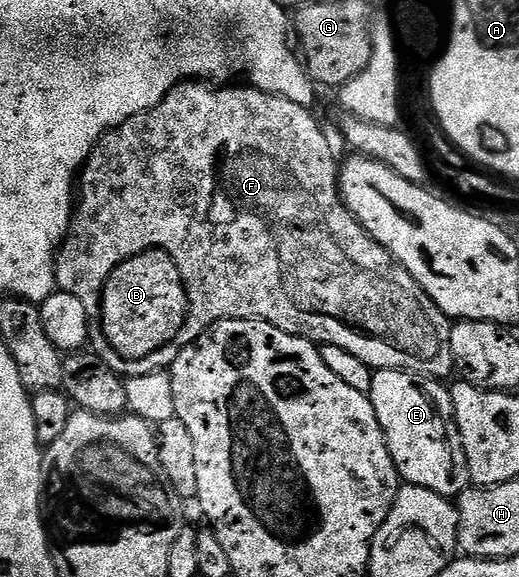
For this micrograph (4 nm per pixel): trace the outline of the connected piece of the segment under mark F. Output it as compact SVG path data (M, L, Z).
M184 81L178 83L168 95L153 108L152 111L145 113L137 113L133 117L129 117L129 121L125 121L121 125L117 125L111 131L105 132L97 141L97 145L89 153L89 157L83 162L82 171L77 175L77 198L74 208L71 213L71 224L67 230L67 236L63 238L63 243L59 246L55 257L55 282L58 290L76 295L85 305L88 313L94 312L100 306L100 295L103 292L103 287L106 284L107 278L115 269L126 259L132 258L134 255L141 254L142 251L153 250L159 248L165 253L171 255L173 261L180 270L180 277L183 278L184 289L187 290L187 315L181 325L180 332L173 337L171 343L165 344L158 352L144 359L137 360L133 363L133 371L136 375L147 375L151 371L170 368L171 362L179 356L179 351L185 349L193 341L197 341L212 325L219 322L220 319L263 319L267 323L273 324L277 329L281 329L290 335L302 335L304 339L311 340L316 345L326 345L329 347L340 347L345 349L345 353L353 353L353 357L357 357L361 361L365 361L365 365L372 369L381 371L411 371L414 375L425 375L429 379L437 379L440 381L446 380L447 374L452 374L455 371L455 362L453 361L453 349L451 348L451 328L452 320L447 318L444 311L436 305L429 297L429 293L425 293L425 289L421 289L421 285L417 285L417 281L410 275L396 259L392 259L391 254L374 239L365 228L353 217L353 213L343 204L343 196L339 193L339 173L341 170L340 164L335 164L335 155L331 152L331 143L327 140L327 135L323 132L323 127L317 120L311 116L312 112L308 108L297 105L297 101L289 101L280 95L273 93L265 93L259 91L250 85L242 85L243 87L235 87L239 85L219 85L214 91L214 86L208 85L203 81Z

